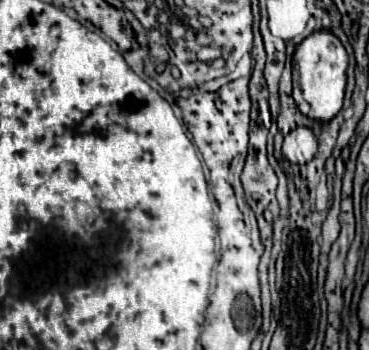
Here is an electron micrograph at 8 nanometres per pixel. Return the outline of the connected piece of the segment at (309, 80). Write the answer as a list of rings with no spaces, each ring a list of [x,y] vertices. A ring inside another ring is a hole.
[[[319,30],[305,38],[295,52],[295,72],[293,72],[293,98],[299,110],[321,124],[333,120],[341,106],[345,94],[345,72],[347,72],[347,52],[343,44],[331,32]]]

